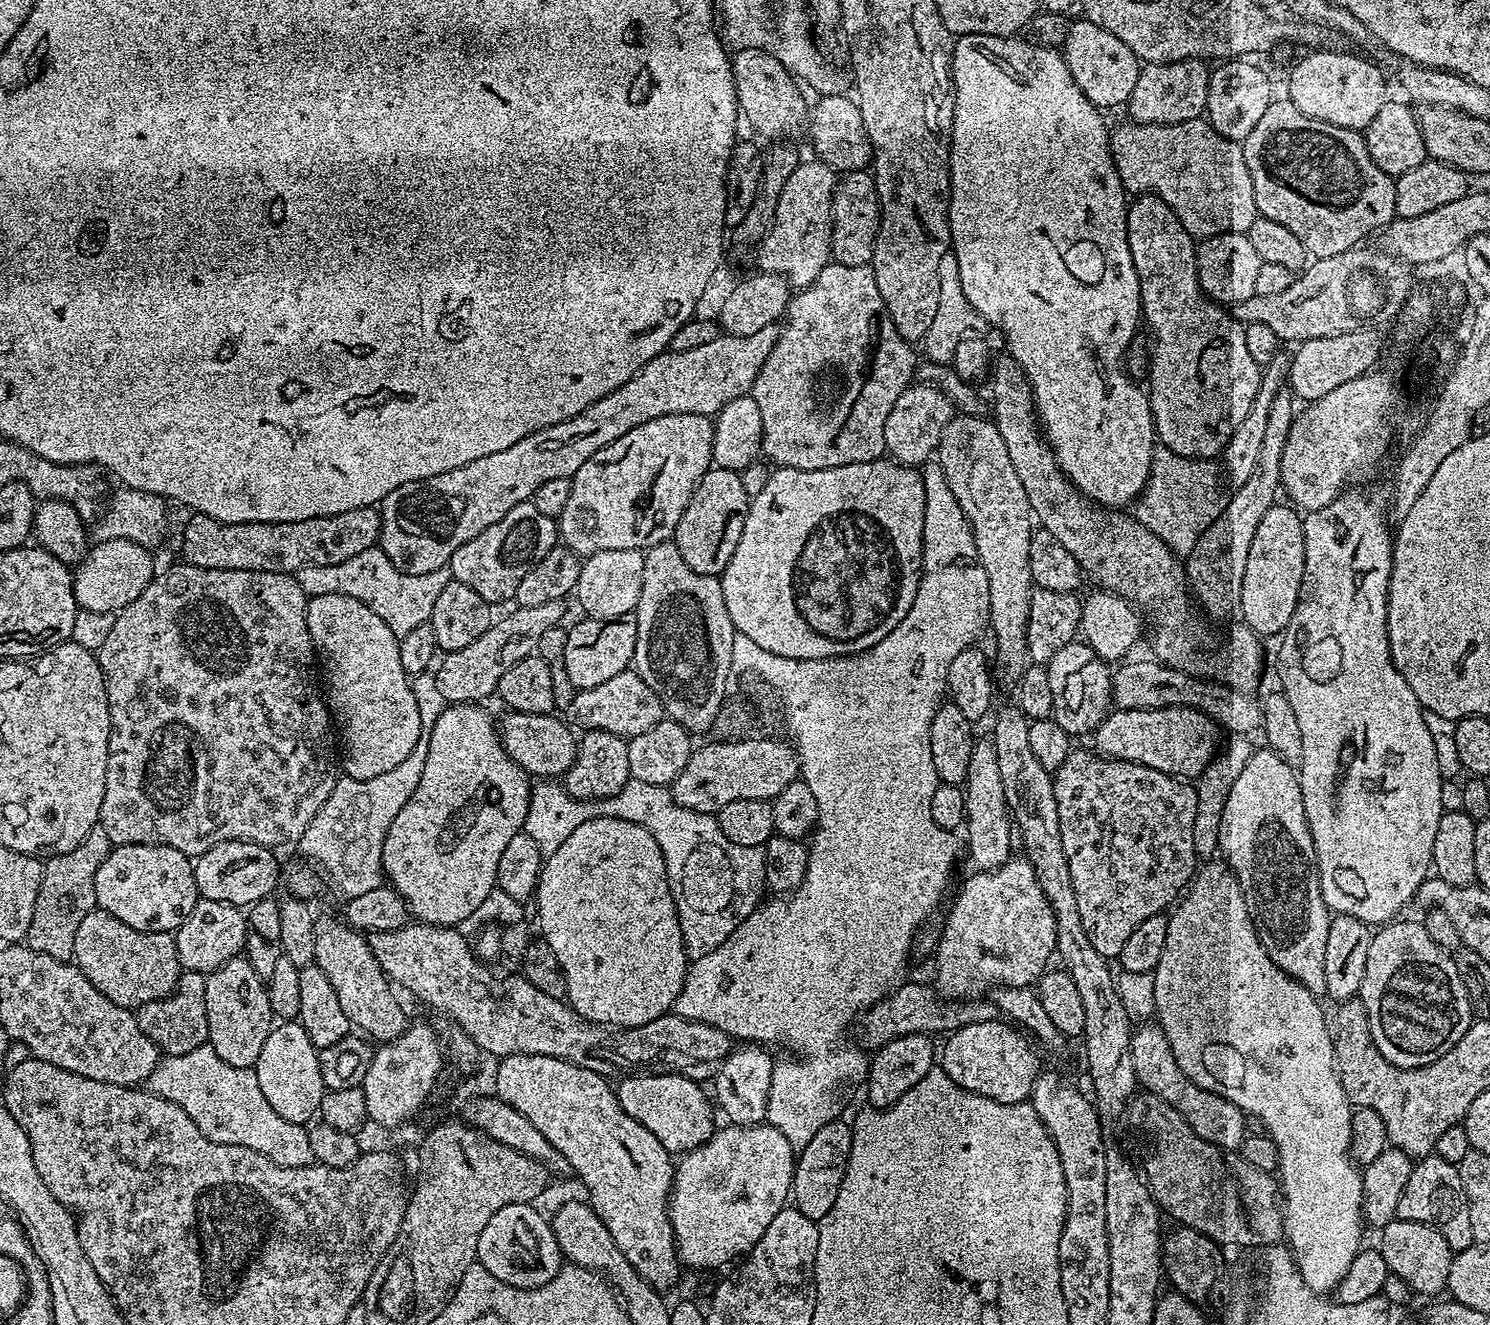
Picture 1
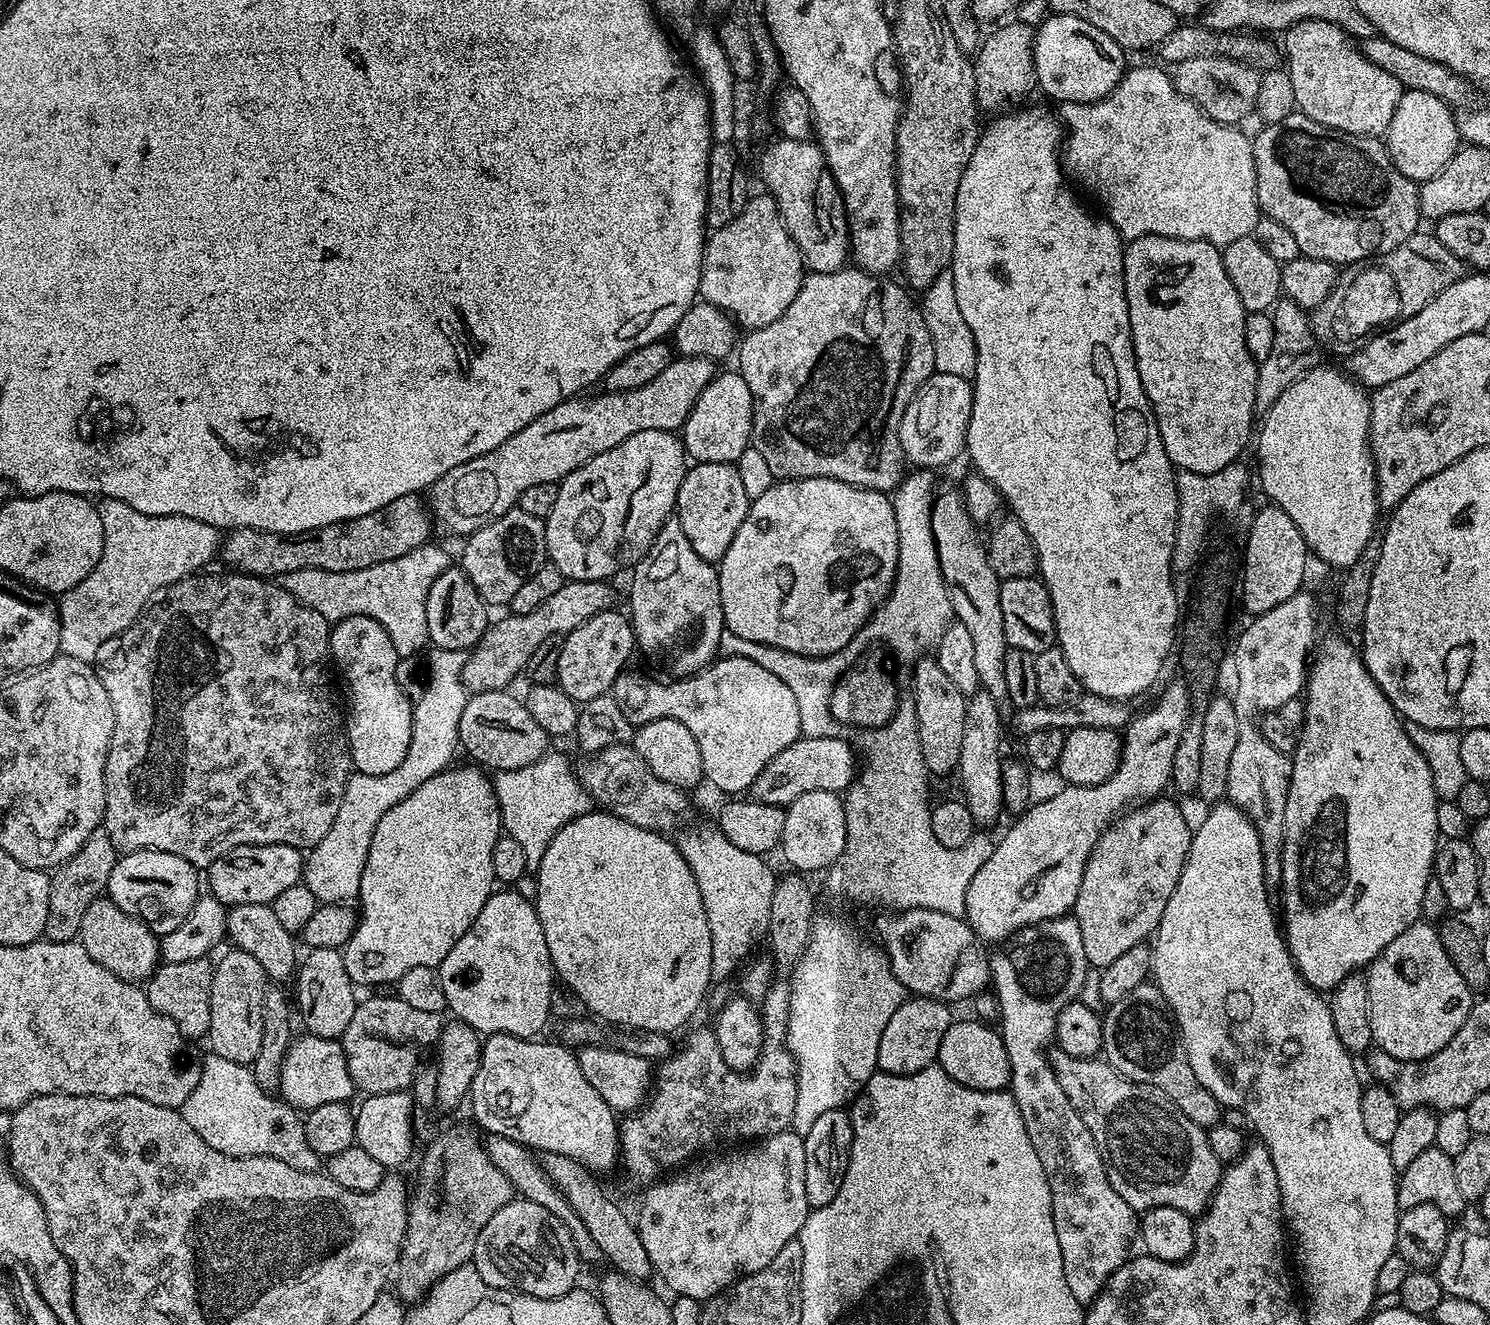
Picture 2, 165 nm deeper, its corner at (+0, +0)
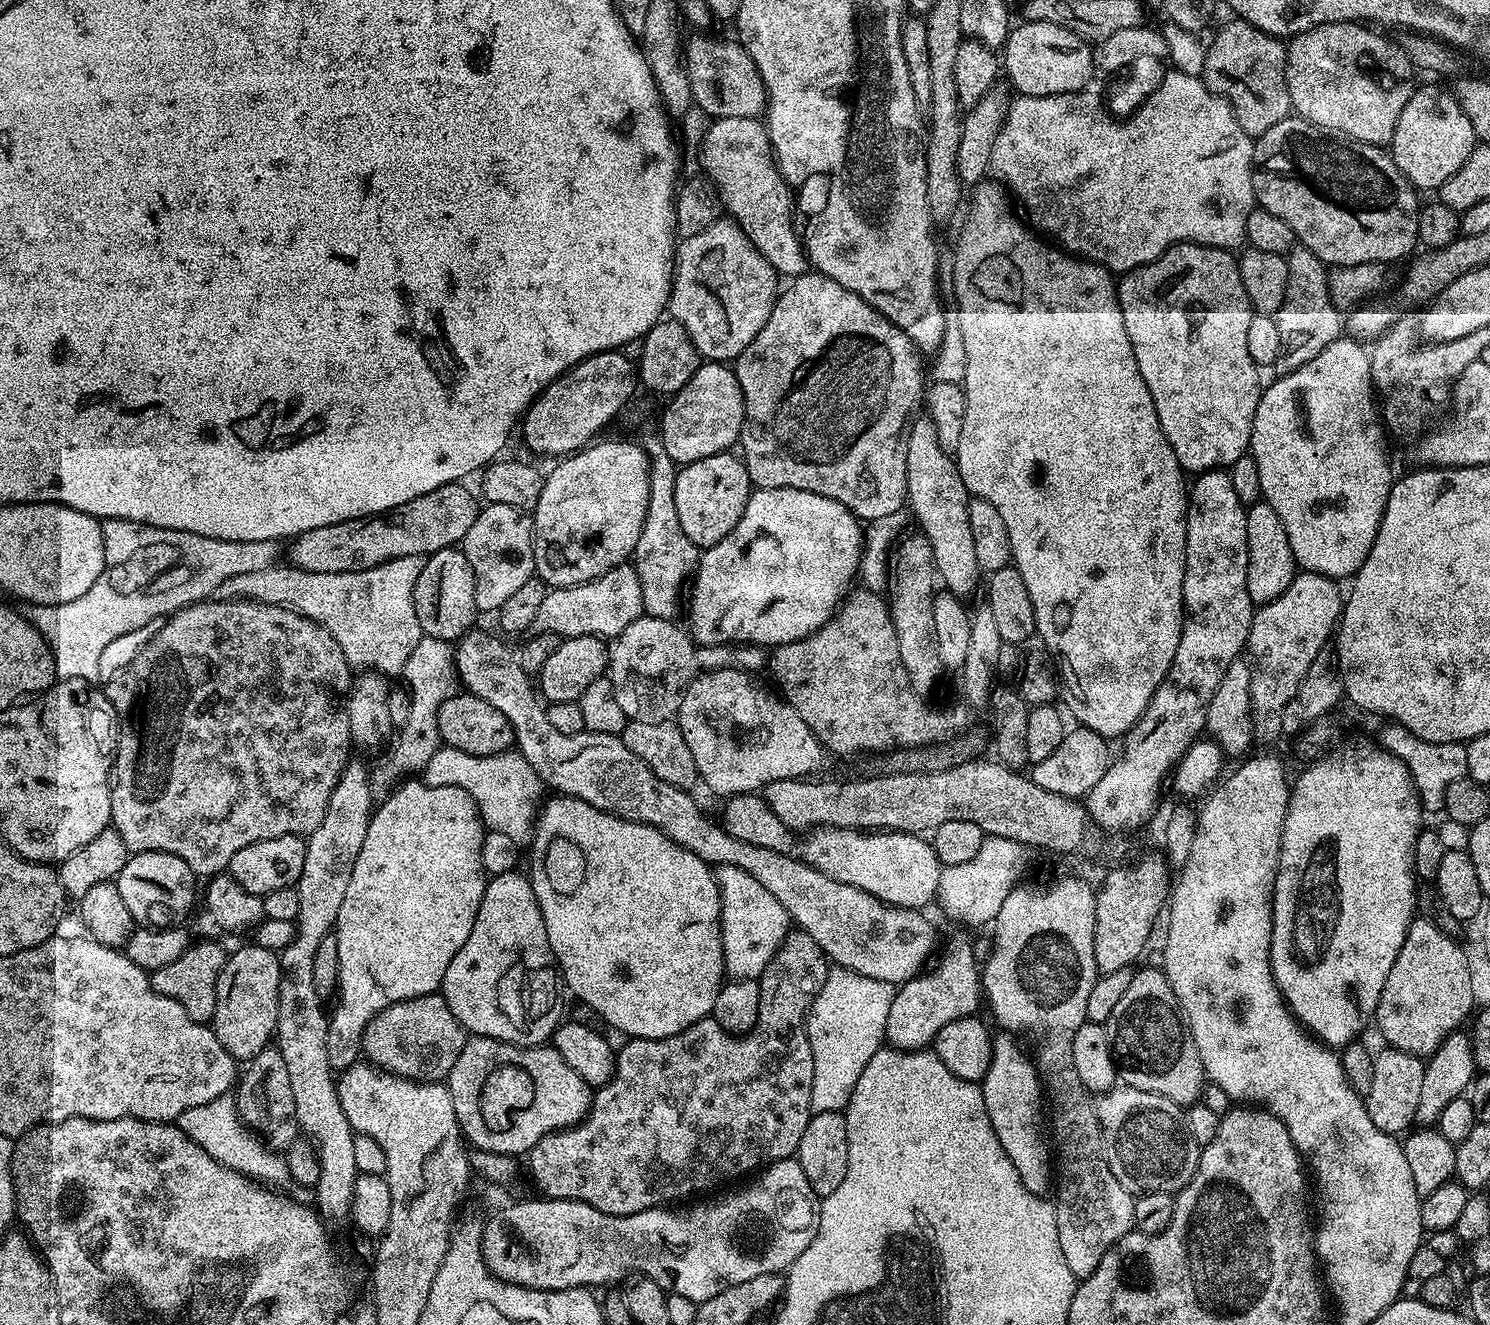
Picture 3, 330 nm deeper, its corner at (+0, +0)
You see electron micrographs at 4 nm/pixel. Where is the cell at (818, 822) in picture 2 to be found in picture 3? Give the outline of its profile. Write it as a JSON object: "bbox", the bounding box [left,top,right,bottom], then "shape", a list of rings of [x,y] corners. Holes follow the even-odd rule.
{"bbox":[806,828,942,910],"shape":[[[835,828],[819,831],[808,844],[806,860],[830,879],[856,887],[882,903],[894,908],[924,910],[928,903],[936,900],[938,878],[942,867],[931,843],[923,835],[911,832],[890,832],[887,830],[857,830]]]}

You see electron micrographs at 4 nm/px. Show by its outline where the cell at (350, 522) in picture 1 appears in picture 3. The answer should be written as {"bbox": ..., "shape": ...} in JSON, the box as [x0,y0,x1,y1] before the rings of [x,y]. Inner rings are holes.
{"bbox":[291,482,482,574],"shape":[[[457,482],[438,486],[438,490],[430,490],[430,494],[422,494],[389,512],[306,530],[293,541],[291,563],[302,570],[314,570],[316,574],[346,574],[370,570],[382,562],[403,556],[427,558],[433,552],[459,545],[466,530],[474,526],[474,518],[478,518],[482,507],[477,493],[472,493],[466,485]]]}

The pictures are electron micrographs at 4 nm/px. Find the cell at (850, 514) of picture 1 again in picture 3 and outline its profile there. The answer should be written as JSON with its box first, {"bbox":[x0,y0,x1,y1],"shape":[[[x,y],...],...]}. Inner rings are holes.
{"bbox":[687,488,864,646],"shape":[[[756,488],[752,497],[746,502],[746,510],[742,518],[738,518],[738,526],[722,538],[714,546],[703,549],[699,557],[692,584],[692,601],[687,601],[688,624],[690,635],[697,645],[706,644],[755,644],[757,646],[775,646],[789,644],[795,640],[806,638],[819,630],[829,618],[836,613],[845,596],[848,595],[860,571],[860,549],[864,546],[864,533],[861,521],[842,502],[834,502],[834,498],[826,498],[822,494],[810,494],[806,490],[793,488]]]}

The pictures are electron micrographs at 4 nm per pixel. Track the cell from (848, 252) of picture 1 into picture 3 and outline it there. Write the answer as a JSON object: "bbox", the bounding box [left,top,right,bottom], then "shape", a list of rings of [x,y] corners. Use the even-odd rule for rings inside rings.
{"bbox":[699,119,809,278],"shape":[[[713,119],[704,135],[699,163],[704,164],[703,175],[718,190],[723,211],[735,220],[777,274],[795,278],[809,271],[801,233],[792,225],[794,192],[776,166],[767,127],[759,119]]]}

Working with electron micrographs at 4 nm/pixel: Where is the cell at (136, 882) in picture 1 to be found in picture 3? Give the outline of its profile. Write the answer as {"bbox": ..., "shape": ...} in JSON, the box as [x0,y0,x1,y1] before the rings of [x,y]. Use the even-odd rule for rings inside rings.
{"bbox":[114,852,198,928],"shape":[[[138,852],[129,855],[126,866],[122,866],[122,870],[116,875],[114,883],[118,894],[122,894],[122,902],[126,902],[126,910],[130,910],[133,921],[144,926],[166,928],[175,925],[191,910],[192,903],[195,900],[197,903],[198,900],[198,888],[196,892],[198,877],[196,873],[190,870],[190,866],[186,866],[186,862],[182,862],[182,858],[165,852]]]}

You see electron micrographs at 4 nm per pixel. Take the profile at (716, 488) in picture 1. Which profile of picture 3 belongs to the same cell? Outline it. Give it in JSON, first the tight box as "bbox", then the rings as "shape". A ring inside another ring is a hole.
{"bbox":[674,451,754,550],"shape":[[[729,451],[710,454],[710,458],[698,458],[698,462],[683,465],[674,482],[674,503],[686,538],[700,550],[722,542],[722,538],[738,526],[738,518],[742,518],[753,491],[754,485],[743,459],[732,457]]]}

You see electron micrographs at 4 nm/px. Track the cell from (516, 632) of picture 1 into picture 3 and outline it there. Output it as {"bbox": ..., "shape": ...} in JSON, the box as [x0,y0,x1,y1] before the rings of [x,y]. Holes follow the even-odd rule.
{"bbox":[532,563,645,638],"shape":[[[631,563],[619,564],[606,574],[585,584],[575,584],[569,588],[552,588],[542,598],[538,618],[534,618],[532,628],[536,632],[553,632],[561,638],[569,636],[598,636],[615,638],[640,616],[645,615],[642,582]]]}

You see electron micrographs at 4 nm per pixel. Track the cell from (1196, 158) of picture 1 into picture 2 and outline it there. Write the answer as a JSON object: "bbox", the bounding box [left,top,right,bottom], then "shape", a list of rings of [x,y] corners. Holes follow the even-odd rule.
{"bbox":[1058,67,1262,246],"shape":[[[1129,67],[1124,77],[1118,82],[1118,86],[1114,86],[1114,90],[1106,98],[1089,104],[1065,104],[1059,109],[1061,112],[1058,112],[1058,116],[1062,121],[1063,131],[1066,133],[1062,160],[1071,179],[1073,181],[1076,179],[1104,207],[1103,215],[1119,230],[1125,241],[1137,240],[1143,236],[1165,236],[1180,240],[1205,240],[1211,244],[1223,246],[1243,236],[1253,235],[1262,213],[1256,193],[1256,159],[1252,153],[1252,140],[1244,137],[1239,127],[1219,124],[1214,118],[1205,114],[1193,100],[1178,94],[1171,75],[1167,71],[1164,73],[1163,67],[1160,68]]]}

